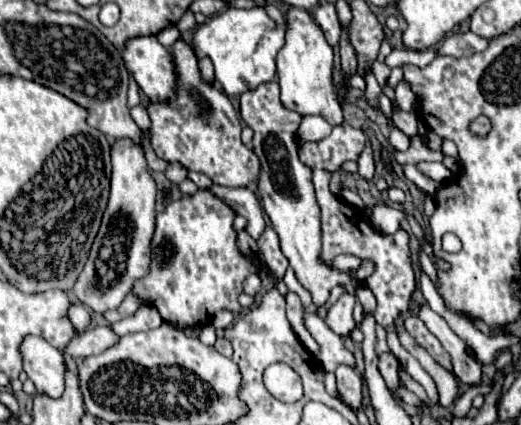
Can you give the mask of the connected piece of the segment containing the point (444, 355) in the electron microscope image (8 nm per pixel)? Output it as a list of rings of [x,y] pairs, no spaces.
[[[408,316],[404,320],[404,328],[406,332],[422,346],[428,350],[428,354],[446,370],[452,370],[452,360],[450,360],[450,354],[442,348],[440,340],[426,328],[426,324],[418,318],[418,316]]]

